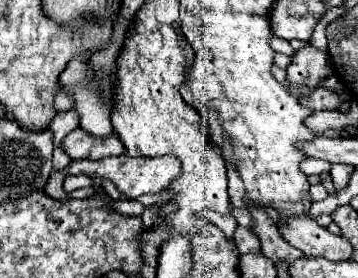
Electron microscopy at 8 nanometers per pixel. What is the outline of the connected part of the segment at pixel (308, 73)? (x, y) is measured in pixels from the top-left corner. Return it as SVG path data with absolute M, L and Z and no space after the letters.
M306 44L302 50L298 50L292 56L292 64L286 68L288 72L288 80L296 86L290 86L288 90L292 94L300 94L302 86L312 86L316 88L318 82L330 74L334 74L332 62L330 62L330 54L328 50L318 50L312 44Z

